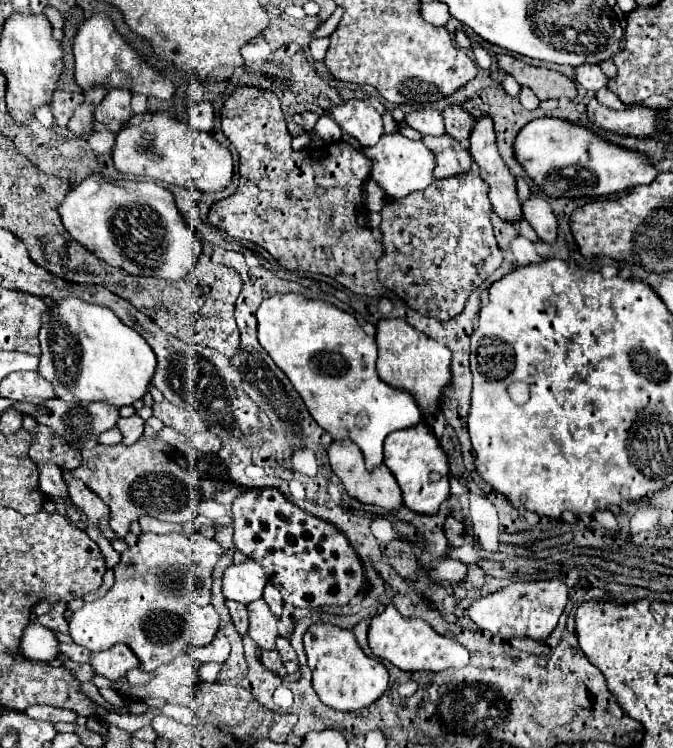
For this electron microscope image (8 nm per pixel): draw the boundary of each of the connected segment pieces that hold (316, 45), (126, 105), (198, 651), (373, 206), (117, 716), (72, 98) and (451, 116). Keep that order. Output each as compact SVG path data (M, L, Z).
M318 38L310 42L310 56L314 58L314 62L322 62L326 48L328 48L328 38Z
M112 88L106 94L106 98L102 100L102 104L96 106L94 118L102 124L110 124L110 122L126 124L132 116L130 98L132 98L132 94L126 92L126 88Z
M218 636L214 638L214 642L210 642L208 646L202 648L188 648L188 654L198 662L198 664L206 664L206 662L216 662L222 664L228 660L230 656L230 644L226 636Z
M368 180L368 184L364 186L364 200L366 200L368 210L380 212L382 210L382 204L386 202L386 196L384 196L384 192L372 180Z
M148 708L144 714L120 714L120 712L108 712L104 716L104 722L108 724L114 724L118 726L120 730L126 730L126 732L136 732L144 726L150 726L152 724L152 718L158 716L160 710L158 708Z
M56 90L54 98L52 98L52 114L54 120L60 128L68 128L68 120L72 118L74 110L84 102L84 94L72 94L72 92L64 92L64 90Z
M448 106L442 112L442 116L444 116L448 136L452 136L458 142L470 138L470 132L474 128L474 118L462 106Z

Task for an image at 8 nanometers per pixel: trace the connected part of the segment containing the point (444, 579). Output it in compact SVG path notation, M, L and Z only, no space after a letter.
M444 558L444 562L432 566L432 570L428 572L430 580L434 584L442 584L442 586L460 586L466 580L466 564L460 560L450 560Z

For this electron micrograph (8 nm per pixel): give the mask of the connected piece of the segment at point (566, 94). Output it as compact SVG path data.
M498 54L496 58L498 58L498 66L506 74L512 74L520 86L530 88L540 100L548 100L548 98L574 100L576 84L564 74L550 70L546 66L530 66L510 54Z

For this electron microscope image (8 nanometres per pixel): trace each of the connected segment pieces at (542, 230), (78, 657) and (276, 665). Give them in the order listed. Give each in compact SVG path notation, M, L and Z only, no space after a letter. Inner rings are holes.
M530 196L522 204L522 212L524 212L526 222L536 230L536 234L542 242L548 242L548 244L556 242L556 232L558 232L556 216L544 198Z
M60 644L60 652L66 654L72 662L78 662L78 664L84 664L84 662L90 662L92 658L92 652L86 652L82 646L78 644Z
M264 650L262 652L262 656L260 656L260 660L262 660L262 664L268 668L268 670L272 670L272 672L282 672L282 668L284 668L284 664L282 664L282 660L280 660L280 654L276 652L276 650Z

